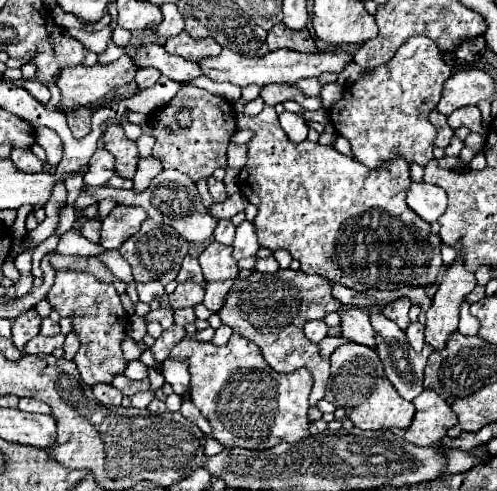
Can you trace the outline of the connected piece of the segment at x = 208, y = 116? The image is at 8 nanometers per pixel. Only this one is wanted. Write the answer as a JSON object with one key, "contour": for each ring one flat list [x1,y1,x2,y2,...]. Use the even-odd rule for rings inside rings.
{"contour":[[183,86,163,108,151,114,151,134,155,136,151,154,161,160,163,168,175,168,197,182,203,176,211,176,217,168,227,166,227,144,235,130,235,110,231,102,203,88],[181,108,189,108,193,118,191,128,187,128,185,132,177,132,175,124,175,114],[167,128,173,128,173,132,167,134]]}

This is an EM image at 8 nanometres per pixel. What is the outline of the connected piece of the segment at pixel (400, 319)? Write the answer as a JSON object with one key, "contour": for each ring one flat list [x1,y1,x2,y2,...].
{"contour":[[399,298,399,300,395,300,383,308,383,316,393,320,401,330,405,330,411,324,411,320,407,316,409,308,411,308,411,302,407,302,407,298]]}

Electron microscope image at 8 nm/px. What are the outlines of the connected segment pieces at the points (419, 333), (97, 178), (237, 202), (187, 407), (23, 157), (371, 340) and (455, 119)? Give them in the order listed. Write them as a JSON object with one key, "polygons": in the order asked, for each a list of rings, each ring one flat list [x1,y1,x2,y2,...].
{"polygons":[[[421,322,411,324,405,330,405,334,407,334,407,342,411,344,411,348,415,348,417,352,421,352,421,348,423,348,423,324]],[[99,148,93,154,93,158,89,160,89,164,91,164,91,172,85,174,85,182,89,182,91,186,105,186,105,182,115,174,115,170,113,170,115,160,103,148]],[[236,192,224,202,214,203,210,208,210,214,217,220,231,219,238,212,244,211,248,204,249,202,243,194]],[[183,396,183,406,181,406,181,414,191,420,193,424,197,424,201,428,201,432,205,434,211,434,211,426,207,424,207,420,201,416,201,412,191,404,191,398,189,396]],[[15,148,11,152,11,160,23,172,41,172,43,170,43,162,33,152,27,152,27,150]],[[363,308,341,310,341,334,355,344,375,348,375,332,369,320,369,312]],[[477,106,459,108,447,120,449,120,449,126,453,130,457,130,459,126,467,126,471,132,479,132,481,130,481,112]]]}

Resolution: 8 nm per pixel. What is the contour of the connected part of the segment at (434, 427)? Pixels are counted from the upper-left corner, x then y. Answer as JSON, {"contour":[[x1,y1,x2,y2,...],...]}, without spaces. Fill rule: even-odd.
{"contour":[[423,390,413,404,417,408,415,418,407,430,401,430,401,436,411,444,431,446,457,424,455,412,435,390]]}

